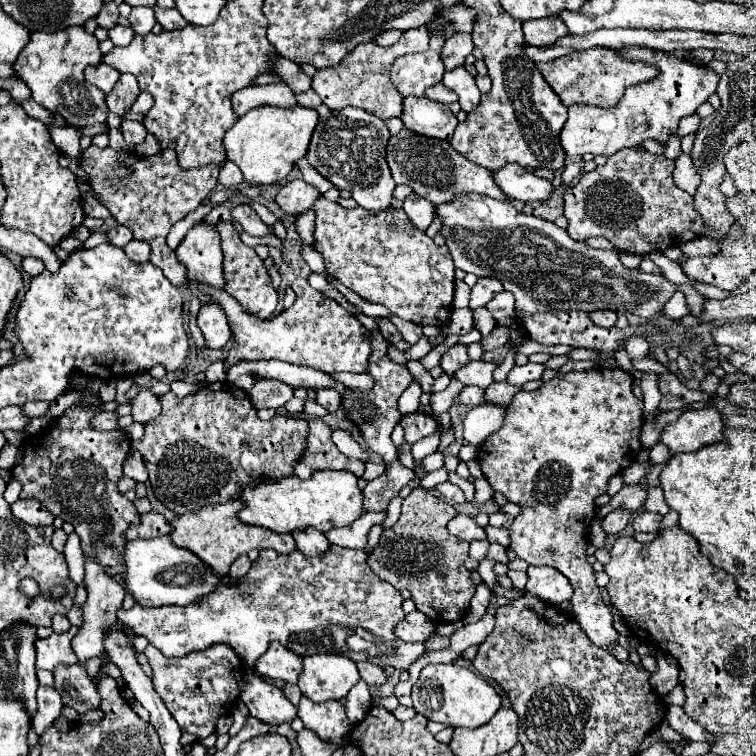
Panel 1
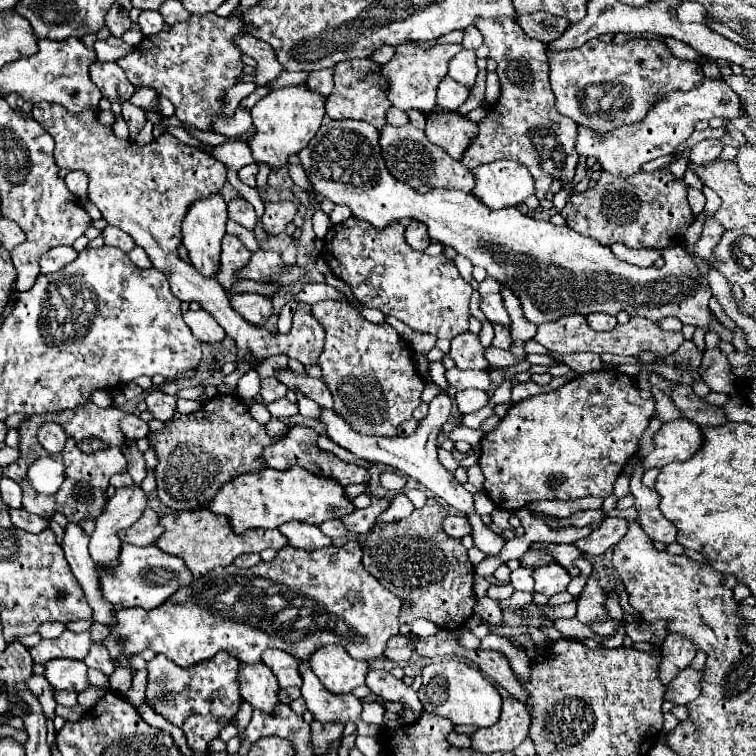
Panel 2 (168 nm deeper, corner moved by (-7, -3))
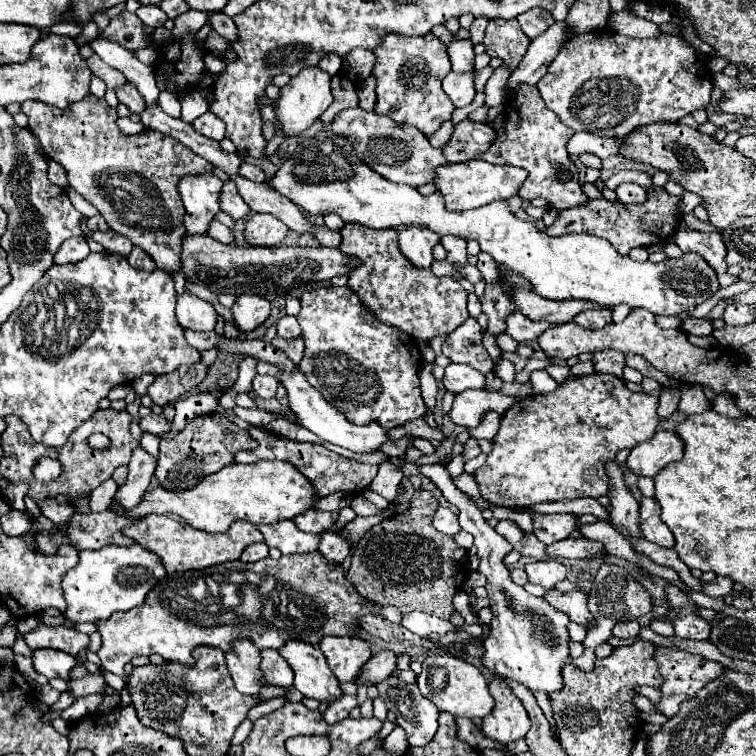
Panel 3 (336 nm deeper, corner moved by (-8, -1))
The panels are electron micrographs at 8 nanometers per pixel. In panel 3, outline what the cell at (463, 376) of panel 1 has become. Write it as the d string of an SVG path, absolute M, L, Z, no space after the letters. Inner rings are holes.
M451 363L451 365L445 367L443 387L445 387L445 391L451 391L455 395L463 393L467 389L483 389L485 387L485 377L469 365Z

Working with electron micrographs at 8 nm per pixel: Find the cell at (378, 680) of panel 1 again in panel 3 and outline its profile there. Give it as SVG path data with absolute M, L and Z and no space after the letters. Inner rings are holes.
M399 677L381 681L377 689L387 709L397 715L397 725L405 729L407 743L411 747L425 747L437 731L439 709L419 693L417 683L405 683Z

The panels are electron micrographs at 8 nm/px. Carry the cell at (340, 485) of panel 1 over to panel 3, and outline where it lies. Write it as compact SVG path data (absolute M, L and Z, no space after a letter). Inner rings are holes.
M255 461L249 465L233 463L223 467L209 477L203 477L199 485L185 491L169 491L161 485L153 491L147 491L141 503L133 509L125 509L121 505L111 503L109 509L121 517L139 519L149 513L157 515L177 515L193 529L201 529L207 533L223 533L237 519L245 519L249 523L275 523L283 519L293 519L295 515L311 509L317 503L315 491L311 483L287 461Z

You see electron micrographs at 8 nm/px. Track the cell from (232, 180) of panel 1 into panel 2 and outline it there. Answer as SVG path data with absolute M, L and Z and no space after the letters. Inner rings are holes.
M252 163L252 165L246 165L238 171L238 177L242 183L246 183L248 187L256 187L256 173L258 173L258 165Z

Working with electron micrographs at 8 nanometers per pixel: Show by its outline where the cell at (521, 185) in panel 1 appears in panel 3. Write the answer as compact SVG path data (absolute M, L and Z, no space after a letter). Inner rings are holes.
M475 159L475 161L457 163L457 165L447 163L435 169L433 185L435 185L435 191L443 195L445 207L449 211L465 211L465 209L477 209L481 205L493 203L497 199L509 199L517 195L525 177L527 177L525 169L519 169L513 165L491 165L487 161Z

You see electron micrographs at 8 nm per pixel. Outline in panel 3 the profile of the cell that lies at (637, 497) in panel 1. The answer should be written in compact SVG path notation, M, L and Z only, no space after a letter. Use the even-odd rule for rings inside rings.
M533 513L533 519L535 519L533 535L545 545L567 539L577 523L577 515L571 515L571 513L559 513L559 515Z

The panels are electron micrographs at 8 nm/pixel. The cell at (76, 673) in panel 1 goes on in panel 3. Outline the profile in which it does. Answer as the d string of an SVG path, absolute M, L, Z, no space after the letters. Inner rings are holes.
M35 649L31 661L33 661L33 669L45 675L47 679L53 679L53 677L69 679L69 671L77 665L75 657L59 649Z

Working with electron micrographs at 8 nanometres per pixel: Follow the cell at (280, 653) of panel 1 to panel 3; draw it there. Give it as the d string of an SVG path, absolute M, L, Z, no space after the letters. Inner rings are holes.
M263 649L261 651L261 675L269 685L279 685L279 687L291 687L293 685L293 673L287 663L279 657L277 649Z

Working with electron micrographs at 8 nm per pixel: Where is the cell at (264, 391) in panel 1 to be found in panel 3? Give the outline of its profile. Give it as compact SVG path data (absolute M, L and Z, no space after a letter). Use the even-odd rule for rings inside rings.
M255 375L255 379L253 379L253 391L263 399L273 399L277 387L279 387L279 381L275 381L275 377Z

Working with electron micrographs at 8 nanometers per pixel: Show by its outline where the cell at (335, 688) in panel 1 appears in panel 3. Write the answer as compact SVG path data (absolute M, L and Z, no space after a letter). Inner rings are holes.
M357 635L323 637L319 649L325 653L327 663L339 681L355 681L359 669L371 657L371 643Z

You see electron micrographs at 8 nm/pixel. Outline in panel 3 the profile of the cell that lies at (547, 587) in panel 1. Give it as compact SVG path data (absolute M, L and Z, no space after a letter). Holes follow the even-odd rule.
M557 559L531 561L531 563L525 565L525 573L529 577L529 583L553 589L555 583L559 583L559 581L565 579L567 567L561 561L557 561Z

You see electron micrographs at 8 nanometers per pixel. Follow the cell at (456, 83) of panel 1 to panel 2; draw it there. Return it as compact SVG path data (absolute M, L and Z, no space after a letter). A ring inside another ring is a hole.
M462 49L452 61L450 61L450 69L448 69L448 77L452 77L454 81L462 83L464 87L472 89L476 83L476 51L466 51Z

